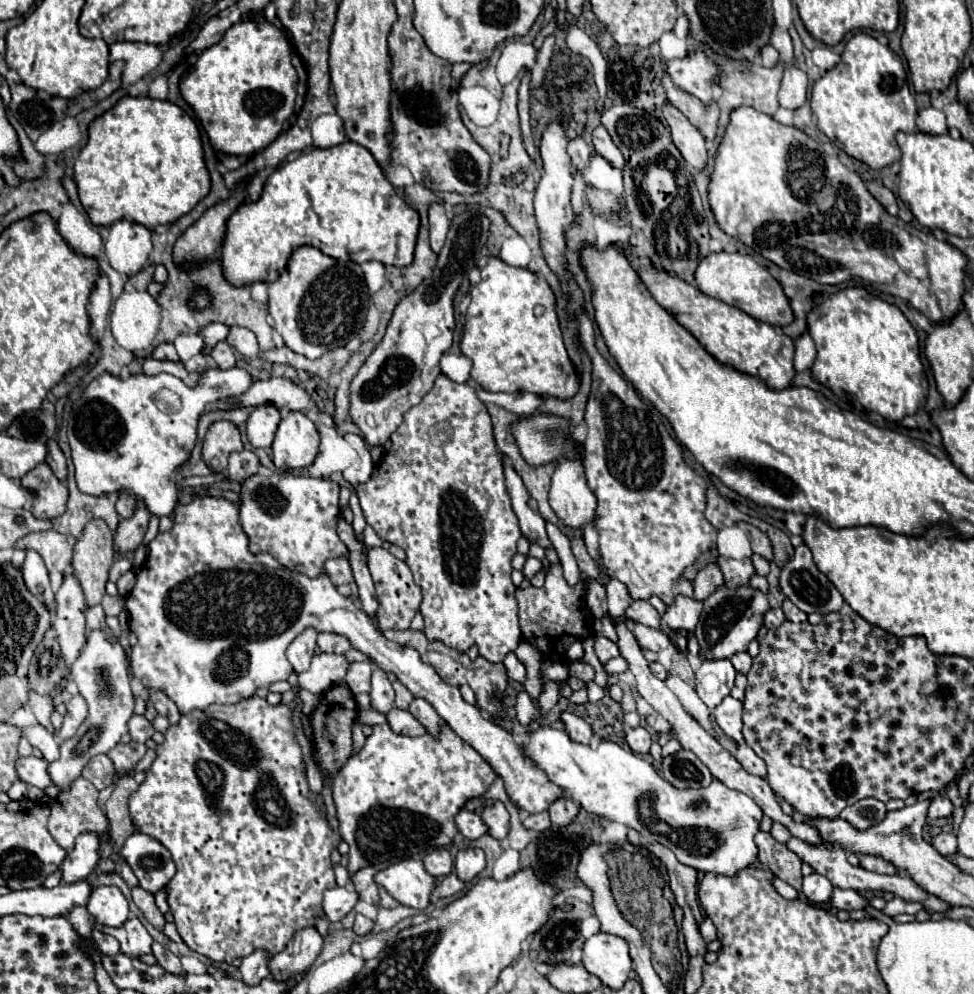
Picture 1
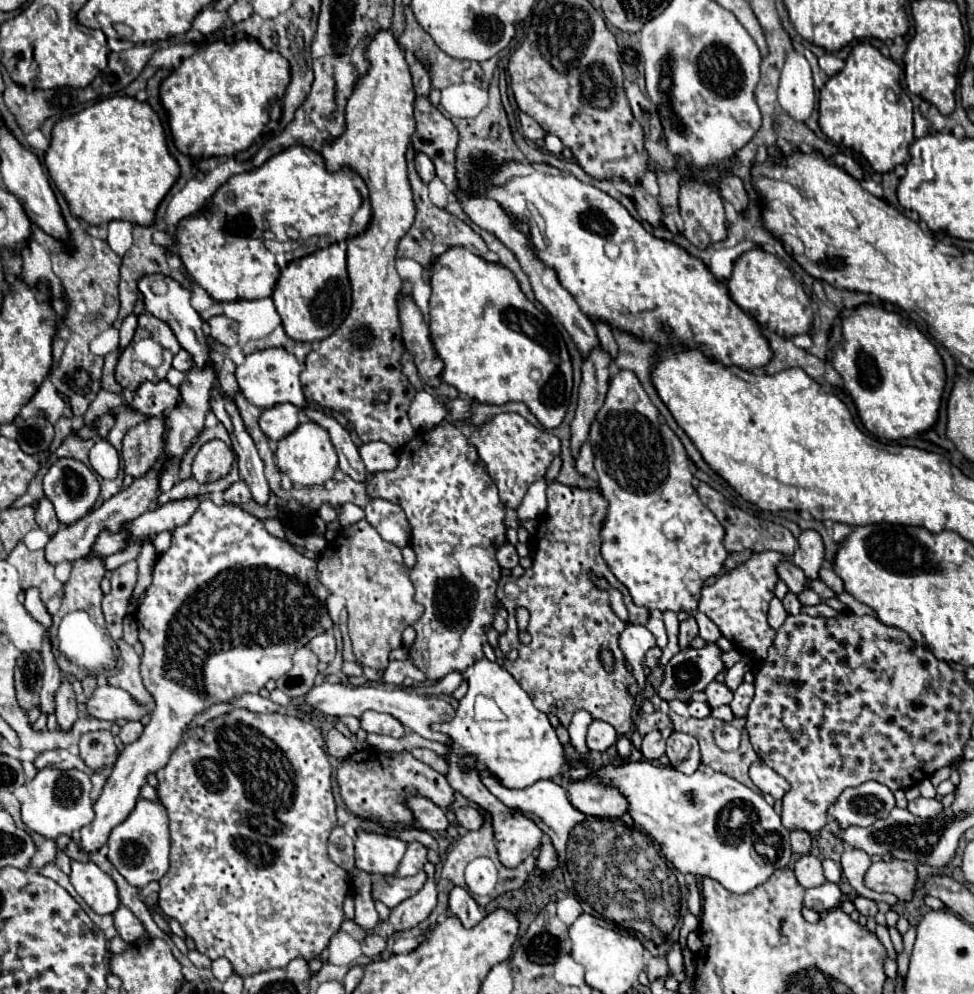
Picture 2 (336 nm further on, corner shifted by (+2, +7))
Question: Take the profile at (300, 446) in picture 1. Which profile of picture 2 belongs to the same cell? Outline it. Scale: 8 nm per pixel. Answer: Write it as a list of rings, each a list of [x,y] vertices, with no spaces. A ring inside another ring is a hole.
[[[313,421],[301,423],[291,435],[283,437],[277,445],[275,457],[281,473],[285,473],[293,485],[301,487],[325,485],[329,479],[333,479],[333,473],[337,469],[337,453],[335,447],[331,445],[329,433],[321,425],[315,425]]]

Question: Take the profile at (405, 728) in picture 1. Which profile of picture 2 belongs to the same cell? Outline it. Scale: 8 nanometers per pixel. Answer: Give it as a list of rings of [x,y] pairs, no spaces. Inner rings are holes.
[[[365,711],[359,717],[361,729],[365,733],[383,733],[383,735],[391,735],[391,737],[403,737],[405,735],[405,727],[391,715],[387,713],[379,713],[379,711]]]

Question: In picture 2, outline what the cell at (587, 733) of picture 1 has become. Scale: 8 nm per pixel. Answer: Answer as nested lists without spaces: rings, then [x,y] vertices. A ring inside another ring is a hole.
[[[593,721],[587,731],[587,745],[591,751],[605,751],[617,741],[615,729],[605,721]]]

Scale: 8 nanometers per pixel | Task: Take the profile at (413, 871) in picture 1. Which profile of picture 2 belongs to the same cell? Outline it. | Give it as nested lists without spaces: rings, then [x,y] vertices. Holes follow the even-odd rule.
[[[359,829],[355,835],[355,865],[367,873],[391,875],[395,873],[405,849],[407,843],[397,837]]]

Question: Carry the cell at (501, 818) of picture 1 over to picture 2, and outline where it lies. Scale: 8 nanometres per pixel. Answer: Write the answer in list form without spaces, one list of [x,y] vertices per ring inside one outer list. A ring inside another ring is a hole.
[[[473,807],[455,809],[455,811],[451,811],[451,813],[455,815],[457,823],[459,823],[461,827],[469,829],[469,831],[475,831],[475,829],[479,829],[479,827],[483,825],[483,817],[481,817],[481,813],[479,813],[477,809],[473,809]]]

